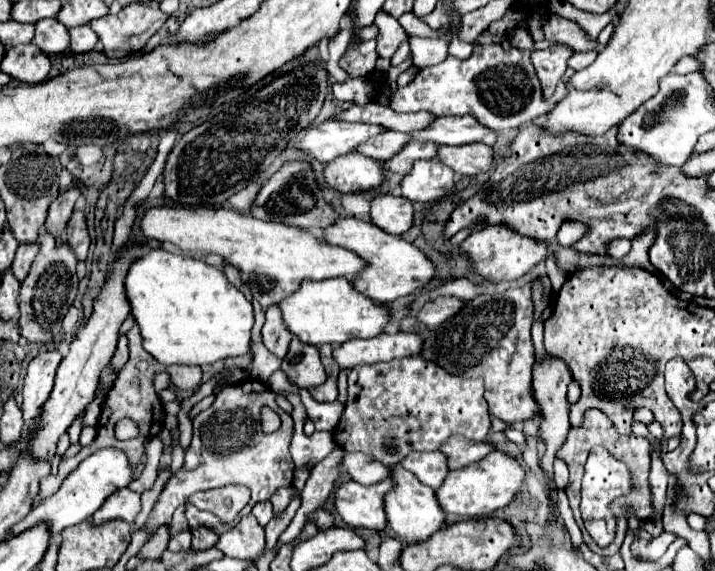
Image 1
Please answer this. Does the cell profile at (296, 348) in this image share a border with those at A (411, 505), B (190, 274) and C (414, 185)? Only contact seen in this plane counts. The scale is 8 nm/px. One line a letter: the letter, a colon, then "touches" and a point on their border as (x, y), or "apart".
A: apart
B: apart
C: apart

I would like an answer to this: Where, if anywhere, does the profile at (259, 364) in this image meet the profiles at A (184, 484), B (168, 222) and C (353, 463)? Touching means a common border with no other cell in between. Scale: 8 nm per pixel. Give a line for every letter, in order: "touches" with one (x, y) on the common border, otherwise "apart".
A: touches (257, 380)
B: touches (259, 304)
C: apart

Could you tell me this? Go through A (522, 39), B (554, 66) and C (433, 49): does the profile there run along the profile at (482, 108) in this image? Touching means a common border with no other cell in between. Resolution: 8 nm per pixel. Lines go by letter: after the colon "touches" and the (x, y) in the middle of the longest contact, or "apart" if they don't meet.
A: touches (517, 46)
B: touches (537, 77)
C: touches (435, 64)

